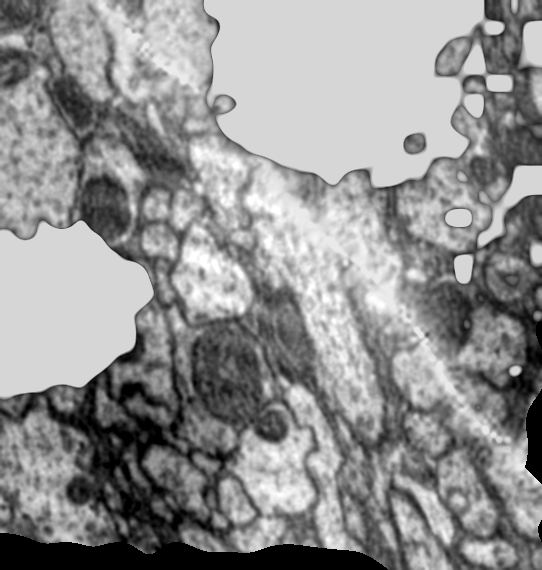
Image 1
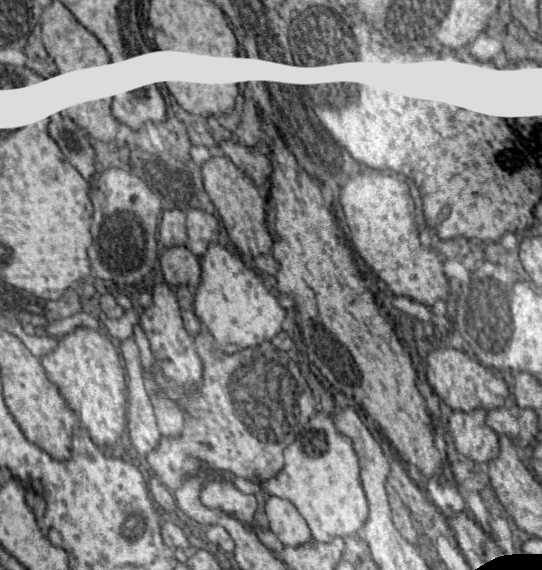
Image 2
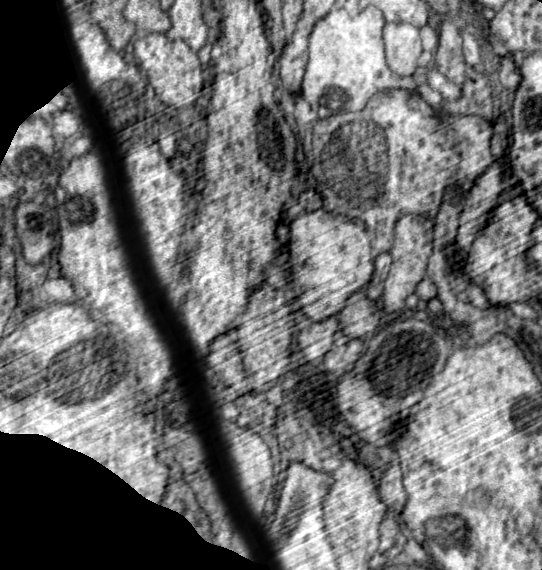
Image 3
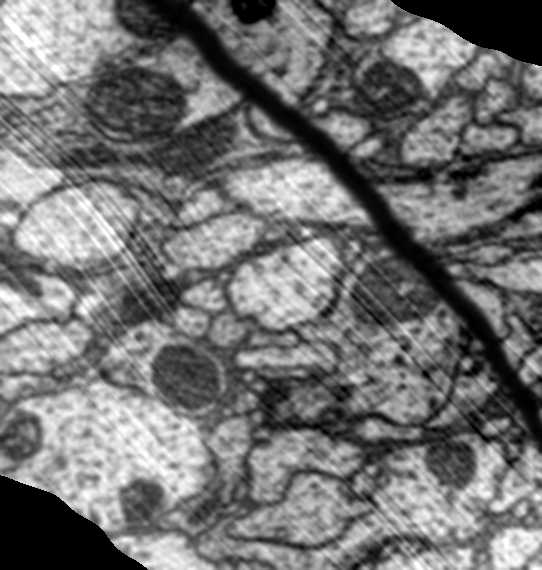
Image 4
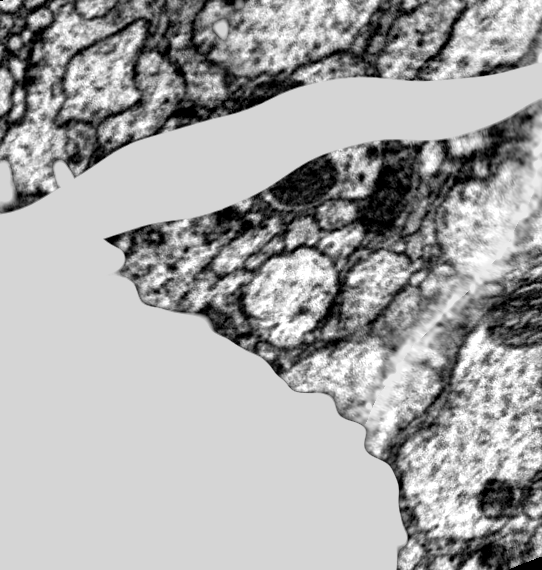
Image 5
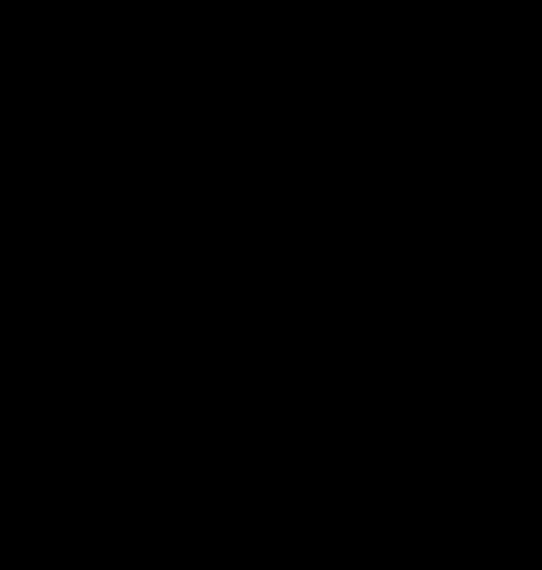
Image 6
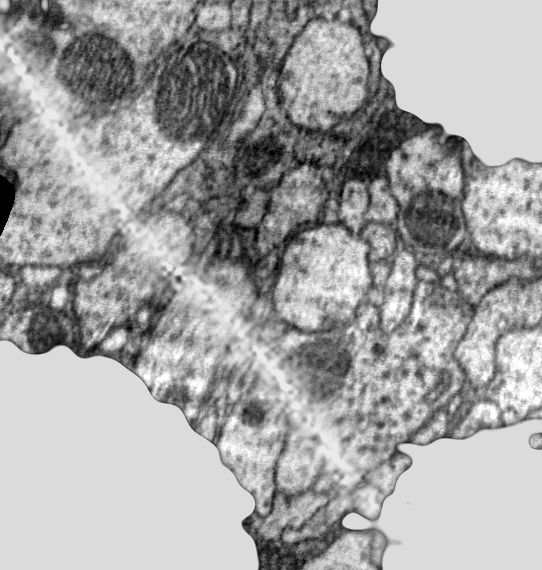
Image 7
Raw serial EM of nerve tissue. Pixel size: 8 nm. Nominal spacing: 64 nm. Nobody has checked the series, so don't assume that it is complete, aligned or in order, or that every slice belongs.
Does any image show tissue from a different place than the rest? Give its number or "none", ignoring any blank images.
none

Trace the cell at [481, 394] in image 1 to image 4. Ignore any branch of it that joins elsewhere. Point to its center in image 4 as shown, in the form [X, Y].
[498, 61]

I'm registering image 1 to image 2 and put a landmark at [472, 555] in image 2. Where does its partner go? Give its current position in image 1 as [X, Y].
[413, 549]

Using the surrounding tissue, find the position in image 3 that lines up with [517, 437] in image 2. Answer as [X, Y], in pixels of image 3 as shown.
[153, 2]

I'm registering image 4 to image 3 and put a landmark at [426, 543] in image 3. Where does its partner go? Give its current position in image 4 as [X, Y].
[12, 419]

